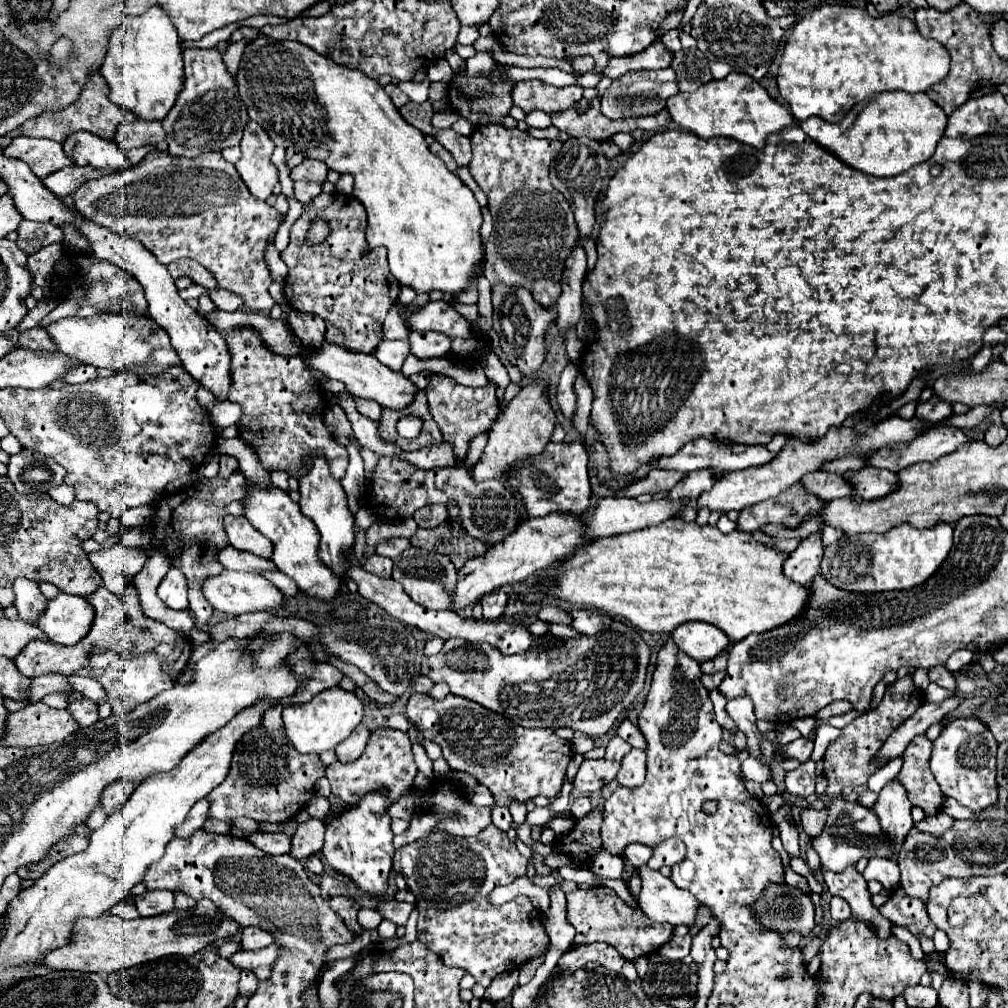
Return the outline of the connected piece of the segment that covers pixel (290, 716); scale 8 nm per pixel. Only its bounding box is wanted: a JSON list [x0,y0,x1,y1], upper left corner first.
[282,687,362,753]

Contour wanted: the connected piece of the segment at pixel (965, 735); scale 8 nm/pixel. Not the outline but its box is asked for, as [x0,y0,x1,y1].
[930,717,998,811]

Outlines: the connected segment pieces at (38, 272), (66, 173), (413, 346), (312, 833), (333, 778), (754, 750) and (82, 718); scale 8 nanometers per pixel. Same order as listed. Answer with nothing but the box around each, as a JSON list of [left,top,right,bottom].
[[28,241,62,287],[42,165,110,197],[410,331,452,359],[290,819,324,859],[326,729,418,805],[726,697,772,765],[68,697,98,727]]

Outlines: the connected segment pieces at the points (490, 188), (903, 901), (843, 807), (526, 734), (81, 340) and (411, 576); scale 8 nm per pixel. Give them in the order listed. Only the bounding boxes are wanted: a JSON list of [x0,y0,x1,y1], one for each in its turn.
[[470,125,578,307],[880,887,936,939],[812,797,894,873],[406,693,572,805],[44,313,180,373],[392,547,458,609]]

